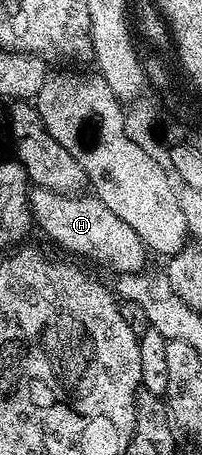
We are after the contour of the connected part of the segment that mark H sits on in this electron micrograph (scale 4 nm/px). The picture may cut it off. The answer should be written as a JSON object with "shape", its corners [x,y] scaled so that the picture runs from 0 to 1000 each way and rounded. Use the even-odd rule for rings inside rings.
{"shape":[[[168,409],[149,420],[149,477],[292,541],[406,567],[470,567],[535,591],[589,602],[678,602],[733,565],[718,536],[639,492],[614,492],[535,448],[460,431],[282,426],[238,413]]]}

